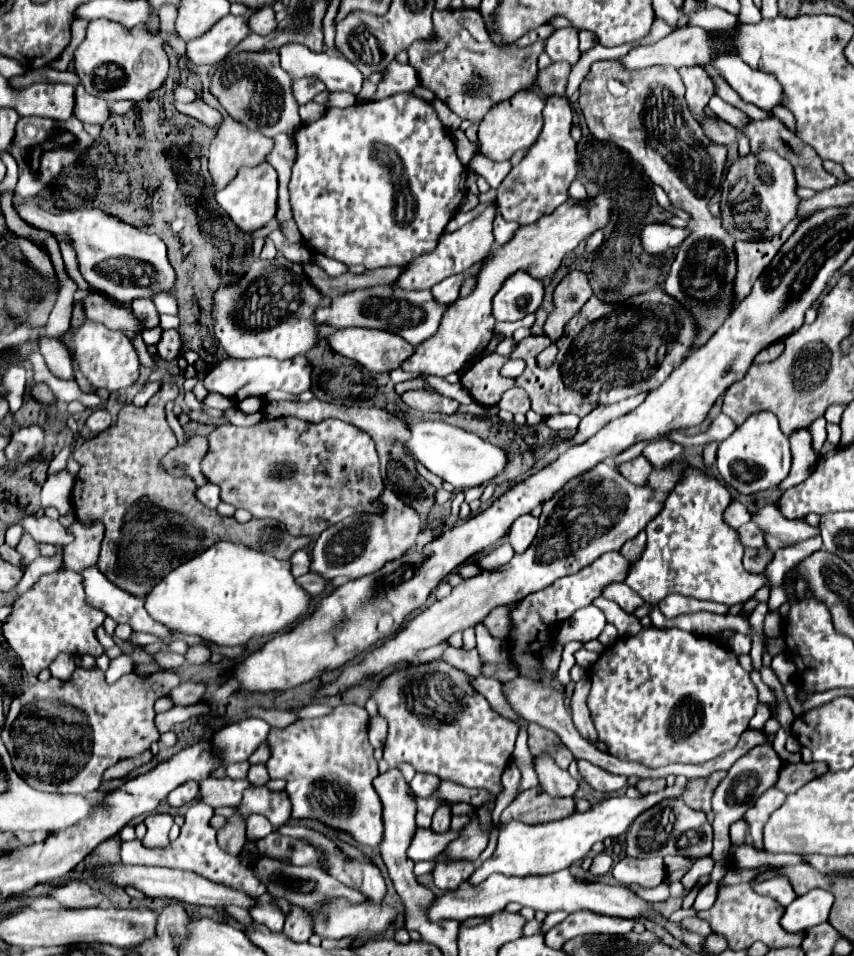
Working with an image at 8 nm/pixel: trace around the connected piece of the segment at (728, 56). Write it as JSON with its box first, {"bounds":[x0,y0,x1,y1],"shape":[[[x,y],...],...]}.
{"bounds":[712,52,782,110],"shape":[[[720,52],[720,56],[712,60],[712,66],[746,102],[752,102],[762,110],[772,110],[772,106],[780,104],[782,86],[776,78],[748,68],[748,64],[744,64],[734,52]]]}

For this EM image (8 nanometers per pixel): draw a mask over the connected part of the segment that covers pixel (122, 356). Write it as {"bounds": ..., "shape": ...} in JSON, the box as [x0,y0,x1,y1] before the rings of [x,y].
{"bounds":[62,320,140,392],"shape":[[[86,320],[80,328],[66,330],[62,334],[62,344],[66,348],[74,350],[74,360],[78,364],[78,370],[86,376],[86,380],[94,388],[106,388],[110,392],[118,392],[118,390],[132,386],[140,376],[138,354],[132,348],[132,344],[124,332],[106,328],[104,324],[98,324],[92,320]]]}

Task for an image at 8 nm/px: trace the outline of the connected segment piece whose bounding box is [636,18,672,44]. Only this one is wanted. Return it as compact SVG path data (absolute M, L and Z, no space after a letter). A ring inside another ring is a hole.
M656 18L656 22L654 22L654 28L652 28L650 36L648 36L648 38L644 38L644 40L638 40L636 44L652 44L652 42L660 40L664 34L670 34L670 32L672 32L672 28L670 28L670 26L668 26L664 20Z

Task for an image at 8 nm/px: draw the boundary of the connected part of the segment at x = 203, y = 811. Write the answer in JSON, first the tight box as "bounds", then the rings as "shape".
{"bounds":[120,798,266,898],"shape":[[[196,798],[186,810],[186,822],[180,830],[180,836],[168,848],[146,848],[146,846],[142,846],[140,840],[122,842],[122,846],[120,846],[122,862],[188,870],[188,872],[196,872],[208,880],[214,880],[218,884],[228,884],[228,886],[240,888],[242,892],[248,892],[248,896],[256,896],[256,898],[262,896],[266,892],[266,886],[254,878],[248,862],[244,862],[240,856],[230,856],[224,850],[220,850],[220,846],[216,842],[216,832],[208,824],[212,814],[214,814],[214,808],[208,808],[208,804],[204,804],[204,800]]]}

